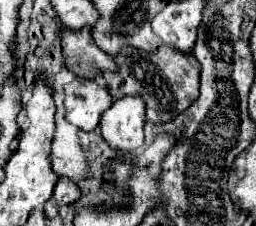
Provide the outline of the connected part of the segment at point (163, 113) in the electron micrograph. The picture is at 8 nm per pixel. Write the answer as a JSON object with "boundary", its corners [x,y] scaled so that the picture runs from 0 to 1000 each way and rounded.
{"boundary":[[[629,199],[613,235],[566,235],[520,208],[488,208],[449,279],[465,288],[457,323],[410,323],[418,385],[441,438],[527,420],[574,456],[574,527],[598,553],[652,544],[715,500],[777,429],[777,279],[754,243],[684,226],[660,199]]]}

